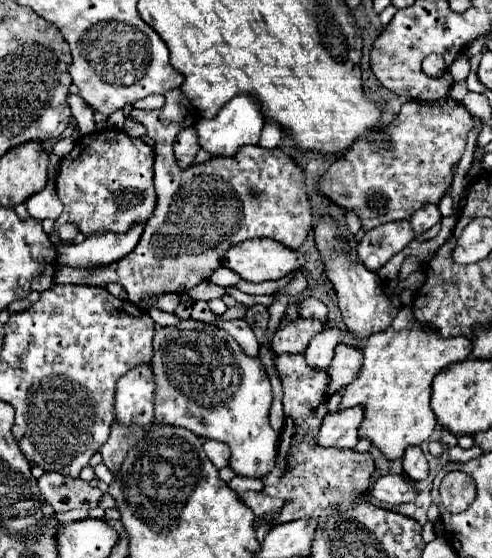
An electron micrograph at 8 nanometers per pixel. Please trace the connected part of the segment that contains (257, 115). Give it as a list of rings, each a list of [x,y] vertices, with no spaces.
[[[241,94],[241,96],[235,96],[233,100],[229,100],[215,118],[199,120],[195,124],[195,130],[197,130],[199,146],[205,152],[209,152],[211,156],[235,156],[239,152],[239,148],[259,142],[263,124],[265,124],[265,120],[261,116],[259,104],[255,100],[251,100],[251,96]]]

